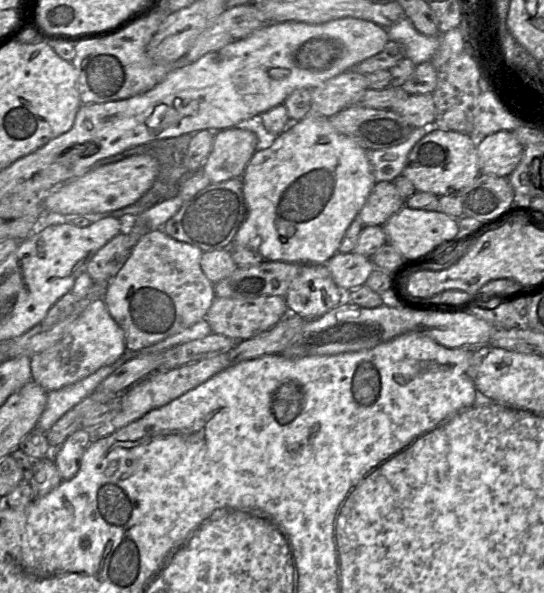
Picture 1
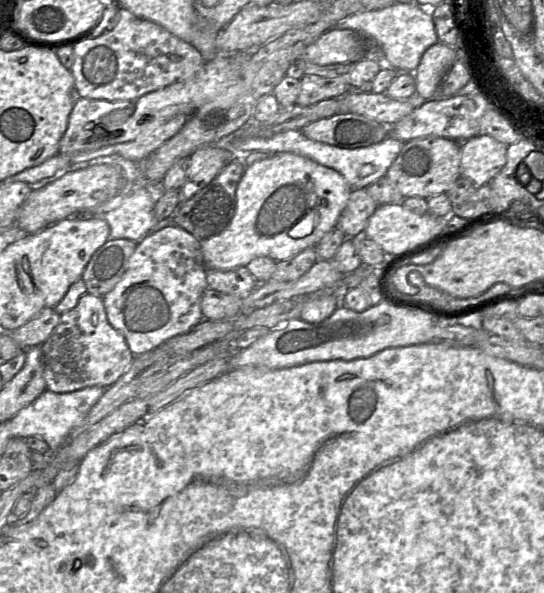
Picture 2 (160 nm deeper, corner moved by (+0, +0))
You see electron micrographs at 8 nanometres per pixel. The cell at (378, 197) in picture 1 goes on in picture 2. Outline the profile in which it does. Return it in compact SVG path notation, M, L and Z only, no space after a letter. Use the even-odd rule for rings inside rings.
M365 188L352 191L335 228L342 231L347 238L364 235L367 221L378 206Z

